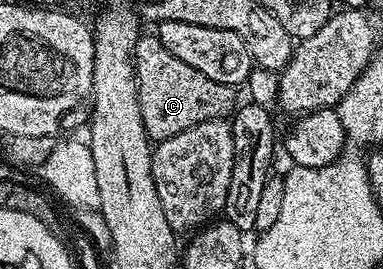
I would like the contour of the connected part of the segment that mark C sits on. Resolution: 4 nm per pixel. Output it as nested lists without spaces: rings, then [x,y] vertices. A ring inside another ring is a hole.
[[[143,34],[139,38],[134,50],[134,72],[140,97],[140,117],[151,140],[176,137],[176,133],[184,133],[184,129],[192,129],[192,125],[227,118],[235,110],[235,88],[212,81],[212,77],[204,77],[200,69],[192,69],[192,65],[180,61],[180,57],[172,57],[157,34]]]

